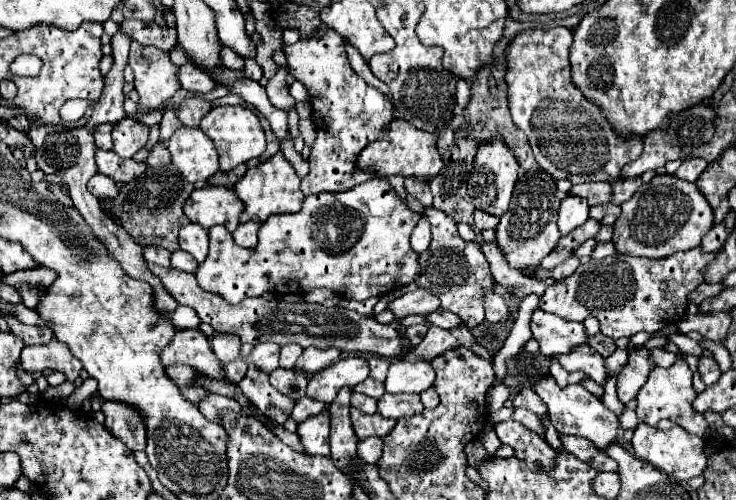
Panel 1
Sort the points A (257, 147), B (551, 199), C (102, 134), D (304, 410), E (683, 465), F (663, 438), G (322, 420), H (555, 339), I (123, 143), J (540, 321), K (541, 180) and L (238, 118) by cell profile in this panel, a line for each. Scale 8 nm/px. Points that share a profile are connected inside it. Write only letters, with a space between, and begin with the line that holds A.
A L
B K
C
D
E F
G
H J
I

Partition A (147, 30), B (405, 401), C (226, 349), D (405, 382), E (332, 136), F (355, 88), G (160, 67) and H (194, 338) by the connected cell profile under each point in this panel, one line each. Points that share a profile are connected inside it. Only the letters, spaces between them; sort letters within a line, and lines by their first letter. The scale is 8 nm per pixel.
A
B
C
D
E F
G
H

